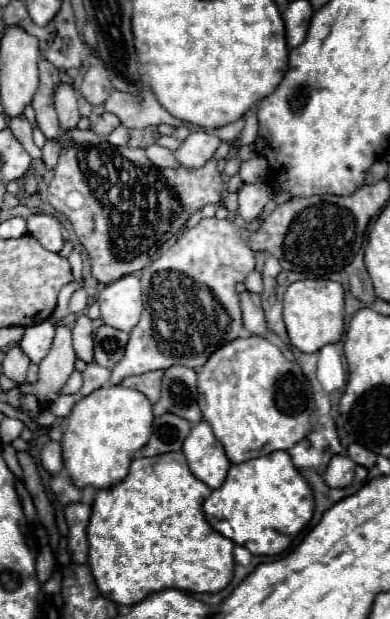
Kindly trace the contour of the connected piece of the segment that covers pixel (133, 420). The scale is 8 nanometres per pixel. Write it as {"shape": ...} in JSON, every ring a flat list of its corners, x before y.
{"shape":[[121,384,103,386,79,400,67,418,61,442,65,470,73,484,107,488,123,480,135,452,143,448,151,436,151,424,151,402,135,388,123,388]]}

